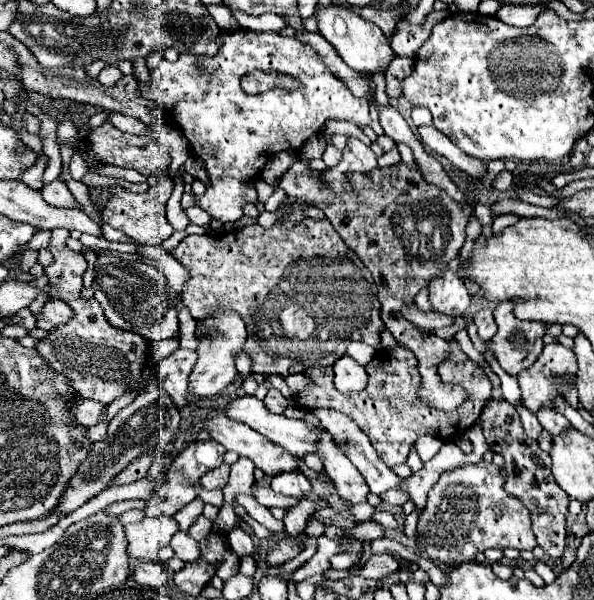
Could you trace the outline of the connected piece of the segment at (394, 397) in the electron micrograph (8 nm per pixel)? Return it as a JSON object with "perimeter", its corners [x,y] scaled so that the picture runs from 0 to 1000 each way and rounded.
{"perimeter":[[[764,563],[756,572],[761,588],[749,603],[739,608],[737,622],[746,635],[763,635],[778,643],[793,662],[766,687],[732,683],[702,663],[704,600],[692,583],[685,583],[678,577],[648,580],[648,583],[641,583],[641,590],[631,590],[631,597],[614,613],[618,627],[621,627],[621,640],[611,653],[574,657],[571,650],[564,650],[557,613],[530,610],[530,613],[513,617],[513,623],[527,633],[527,640],[503,653],[503,660],[507,660],[503,673],[520,683],[524,680],[561,680],[561,683],[581,687],[621,727],[628,747],[635,750],[638,763],[652,777],[678,773],[685,767],[689,747],[712,723],[726,723],[732,730],[756,733],[756,737],[773,733],[806,700],[815,670],[827,662],[827,633],[800,603],[773,583],[773,573]]]}

